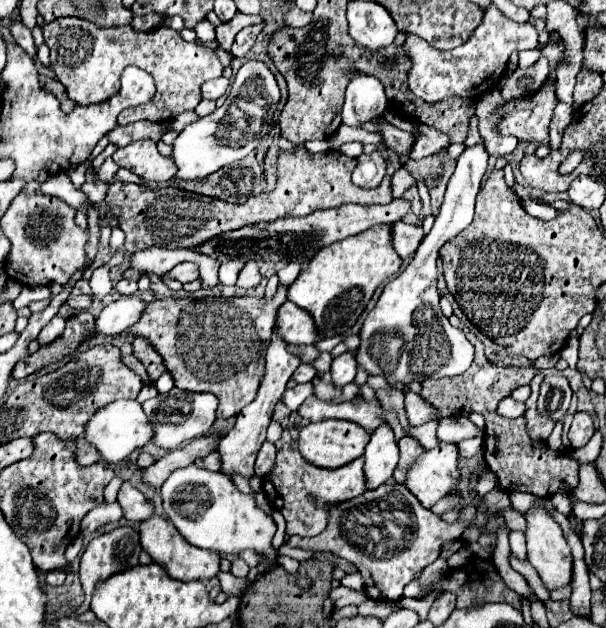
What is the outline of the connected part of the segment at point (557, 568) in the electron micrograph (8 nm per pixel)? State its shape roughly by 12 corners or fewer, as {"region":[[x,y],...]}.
{"region":[[542,504],[524,516],[528,562],[548,590],[570,584],[560,524]]}

